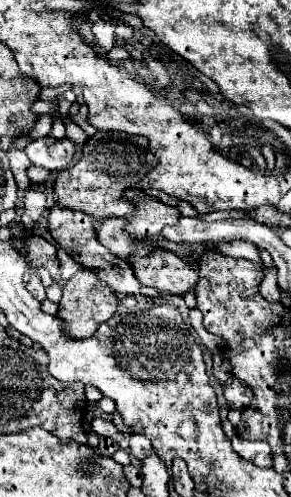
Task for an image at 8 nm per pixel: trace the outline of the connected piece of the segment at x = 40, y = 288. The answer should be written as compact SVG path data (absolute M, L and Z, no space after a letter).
M36 274L31 275L26 288L39 302L46 299L46 290Z

